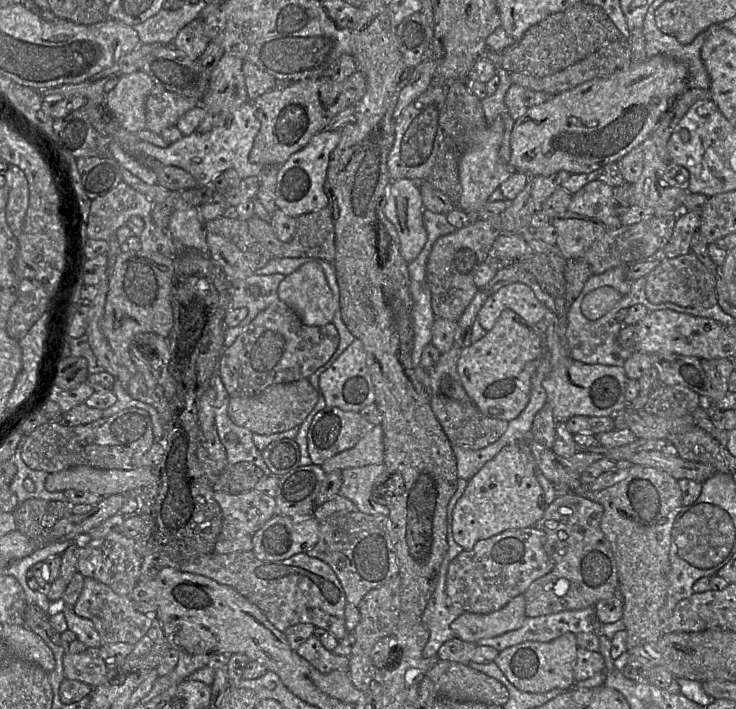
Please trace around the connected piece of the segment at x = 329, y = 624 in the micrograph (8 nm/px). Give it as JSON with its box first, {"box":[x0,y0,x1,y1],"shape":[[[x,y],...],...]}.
{"box":[178,551,349,641],"shape":[[[252,551],[211,553],[180,564],[178,570],[202,575],[233,588],[257,606],[280,632],[284,633],[296,624],[312,624],[339,641],[349,634],[344,617],[348,603],[341,583],[325,562],[306,553],[296,554],[283,561],[262,561]]]}

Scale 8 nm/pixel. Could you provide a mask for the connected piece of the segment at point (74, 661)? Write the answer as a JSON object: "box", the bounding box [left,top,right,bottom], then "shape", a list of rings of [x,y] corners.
{"box":[63,648,107,688],"shape":[[[87,648],[82,653],[66,651],[63,657],[64,677],[96,688],[107,681],[107,666],[99,648]]]}

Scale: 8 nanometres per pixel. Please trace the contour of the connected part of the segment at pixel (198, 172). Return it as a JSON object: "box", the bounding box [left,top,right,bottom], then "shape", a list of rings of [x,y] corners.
{"box":[139,101,264,187],"shape":[[[249,101],[240,106],[232,115],[232,120],[224,126],[213,128],[206,133],[195,131],[183,135],[165,148],[146,141],[139,141],[139,147],[144,155],[153,157],[164,165],[184,169],[195,178],[197,186],[202,187],[230,168],[236,170],[241,179],[260,174],[264,165],[249,161],[249,154],[259,129],[260,121],[256,116],[255,106],[252,101]]]}

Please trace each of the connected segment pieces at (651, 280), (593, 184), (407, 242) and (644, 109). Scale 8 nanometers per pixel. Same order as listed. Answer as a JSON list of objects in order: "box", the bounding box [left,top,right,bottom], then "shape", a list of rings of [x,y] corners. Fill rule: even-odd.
[{"box":[645,251,717,308],"shape":[[[692,251],[673,258],[660,256],[659,264],[646,276],[645,294],[653,304],[708,308],[717,304],[715,274]]]},{"box":[568,179,621,229],"shape":[[[594,179],[572,195],[568,210],[592,217],[607,229],[621,224],[614,201],[614,188]]]},{"box":[384,179,427,263],"shape":[[[410,179],[391,181],[384,214],[395,227],[400,253],[407,263],[419,255],[427,240],[423,211],[419,182]]]},{"box":[509,55,689,177],"shape":[[[657,55],[641,63],[631,62],[628,68],[608,77],[592,79],[553,95],[542,104],[529,107],[524,115],[515,120],[510,138],[509,166],[514,171],[534,177],[548,176],[560,170],[570,174],[590,173],[609,163],[616,163],[651,137],[661,117],[688,88],[688,78],[689,71],[685,64]]]}]

